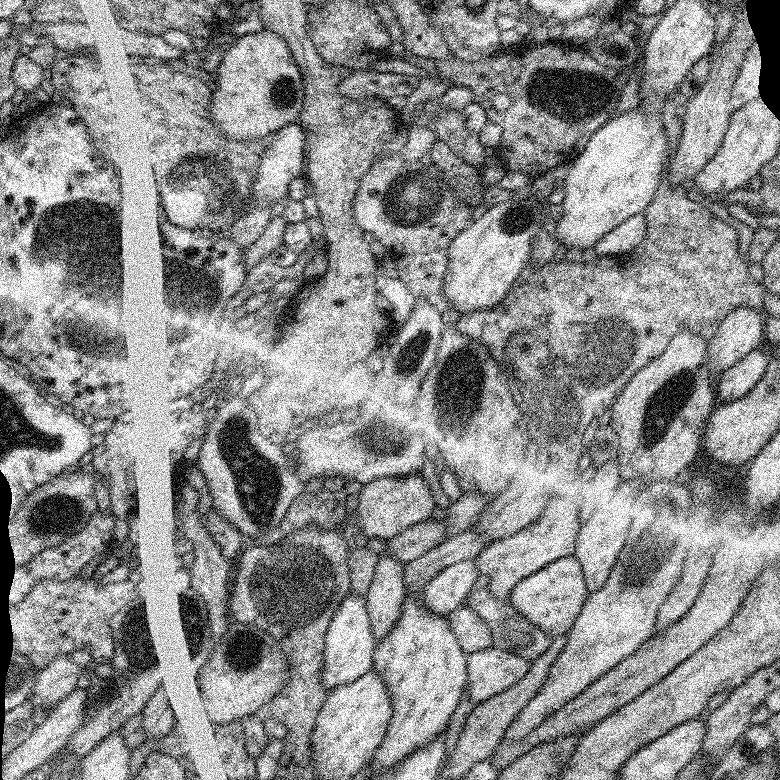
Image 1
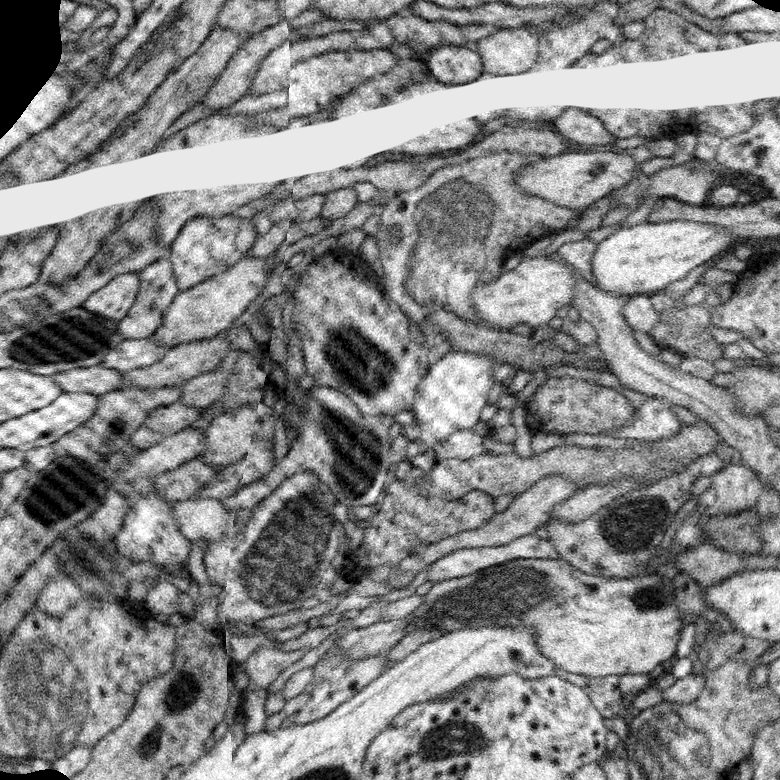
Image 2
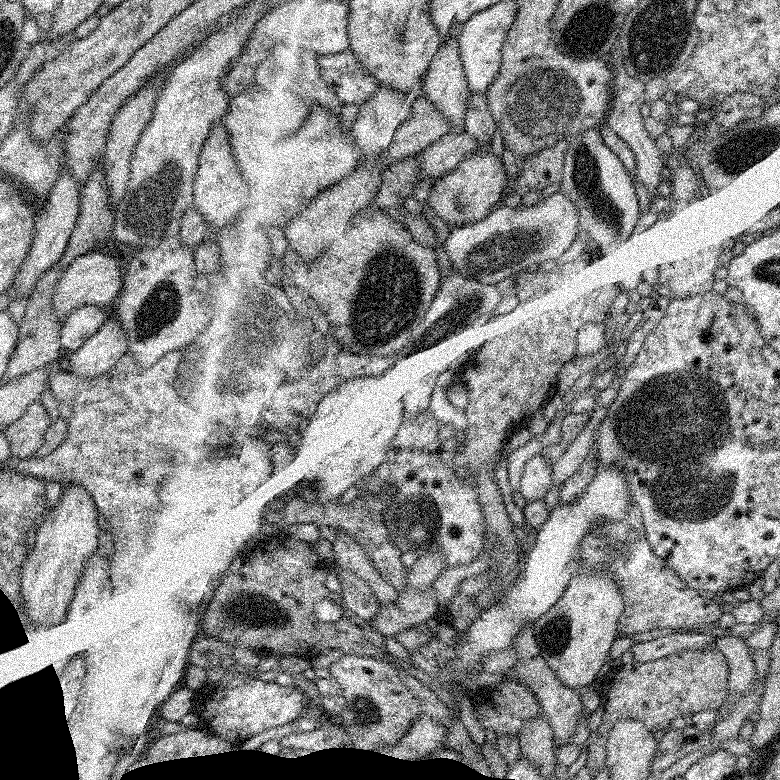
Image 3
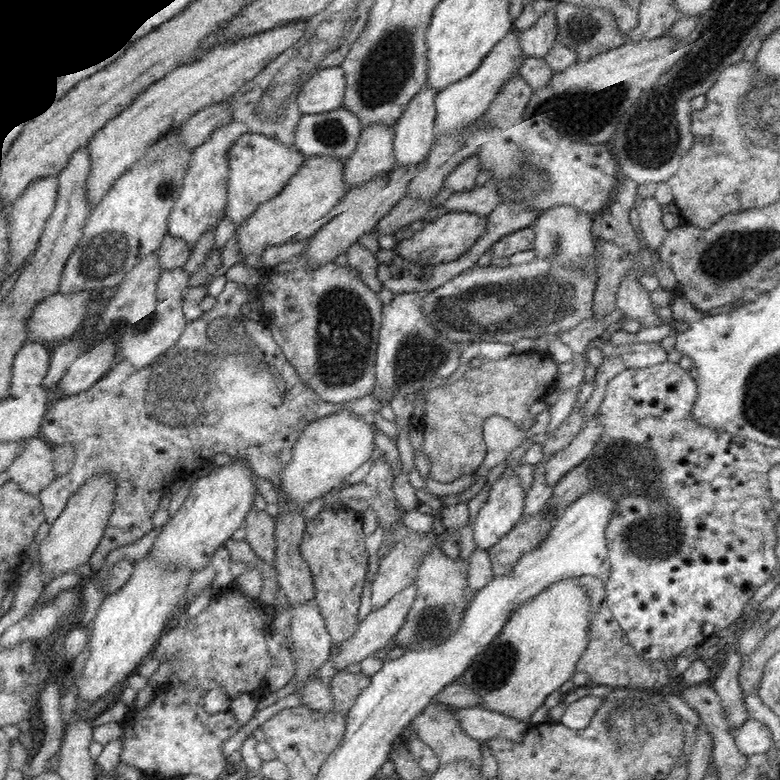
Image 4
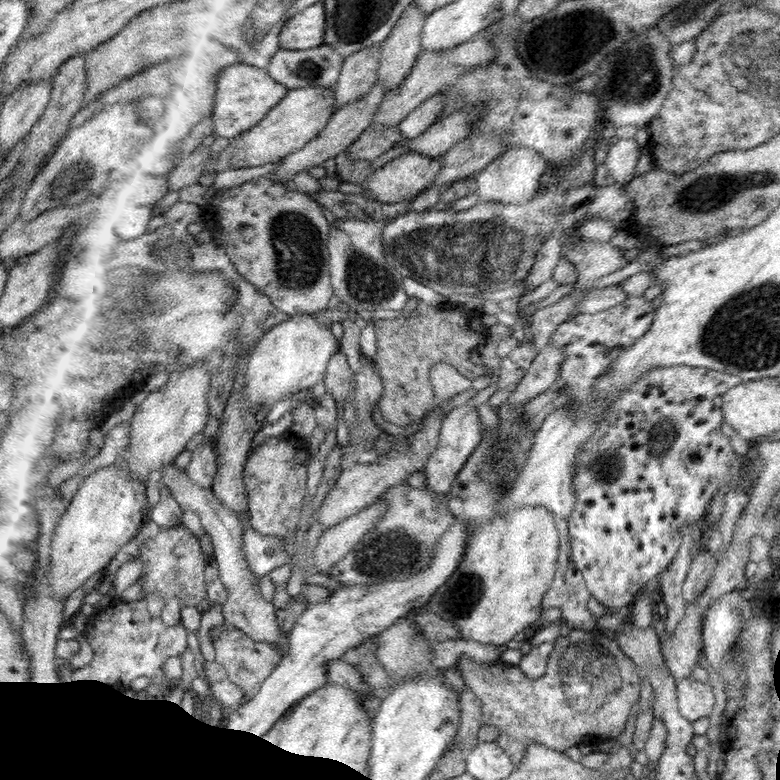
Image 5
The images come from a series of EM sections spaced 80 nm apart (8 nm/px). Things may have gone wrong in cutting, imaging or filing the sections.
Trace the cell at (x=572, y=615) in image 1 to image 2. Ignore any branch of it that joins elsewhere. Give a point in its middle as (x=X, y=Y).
(x=200, y=249)

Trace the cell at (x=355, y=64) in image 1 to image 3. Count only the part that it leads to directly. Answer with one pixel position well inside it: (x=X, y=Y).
(x=512, y=704)

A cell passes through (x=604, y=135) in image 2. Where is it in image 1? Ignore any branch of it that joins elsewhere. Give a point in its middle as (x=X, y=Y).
(x=778, y=266)

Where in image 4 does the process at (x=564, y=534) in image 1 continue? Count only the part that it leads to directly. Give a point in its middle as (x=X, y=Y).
(x=317, y=188)

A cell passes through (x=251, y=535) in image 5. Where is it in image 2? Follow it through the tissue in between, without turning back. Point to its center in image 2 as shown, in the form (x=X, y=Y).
(x=655, y=420)

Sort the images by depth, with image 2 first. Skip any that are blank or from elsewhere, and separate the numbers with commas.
2, 5, 4, 3, 1

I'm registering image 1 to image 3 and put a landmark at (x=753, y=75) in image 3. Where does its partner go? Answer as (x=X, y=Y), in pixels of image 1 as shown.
(x=48, y=592)

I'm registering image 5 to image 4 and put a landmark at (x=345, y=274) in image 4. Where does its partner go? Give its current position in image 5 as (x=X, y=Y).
(x=298, y=201)

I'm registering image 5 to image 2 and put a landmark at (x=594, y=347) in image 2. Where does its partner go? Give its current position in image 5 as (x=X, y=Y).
(x=214, y=487)

